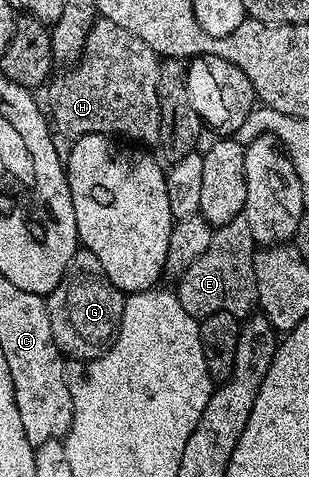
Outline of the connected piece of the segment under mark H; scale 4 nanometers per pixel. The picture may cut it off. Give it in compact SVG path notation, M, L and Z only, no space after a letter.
M96 19L78 62L60 71L63 73L46 85L46 107L54 131L70 138L99 132L112 138L128 136L131 140L140 140L143 146L158 145L163 121L157 94L160 63L159 53L141 42L137 34L129 34L129 30L117 26L117 22Z

